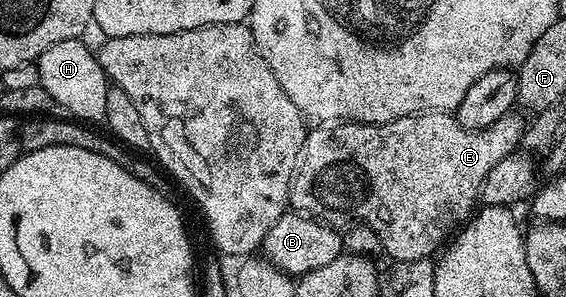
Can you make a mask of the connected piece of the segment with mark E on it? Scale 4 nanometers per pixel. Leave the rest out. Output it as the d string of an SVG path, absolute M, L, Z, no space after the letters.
M424 110L417 114L406 114L392 122L381 122L378 124L373 122L328 122L316 125L314 128L308 129L305 140L301 144L301 152L297 156L295 172L291 176L290 209L308 216L318 215L320 213L318 211L320 198L329 209L336 210L339 214L344 214L347 220L363 222L369 228L373 228L373 232L377 232L377 236L381 236L386 257L396 258L397 261L403 262L402 264L410 264L422 258L431 258L438 255L444 243L472 217L473 211L477 206L479 186L485 180L485 176L489 176L489 171L500 160L505 160L505 156L516 153L520 149L525 125L525 118L522 118L522 116L524 117L519 112L506 114L501 116L501 120L497 120L497 124L489 124L489 128L484 130L466 130L461 128L461 124L455 119L454 113L446 110Z

